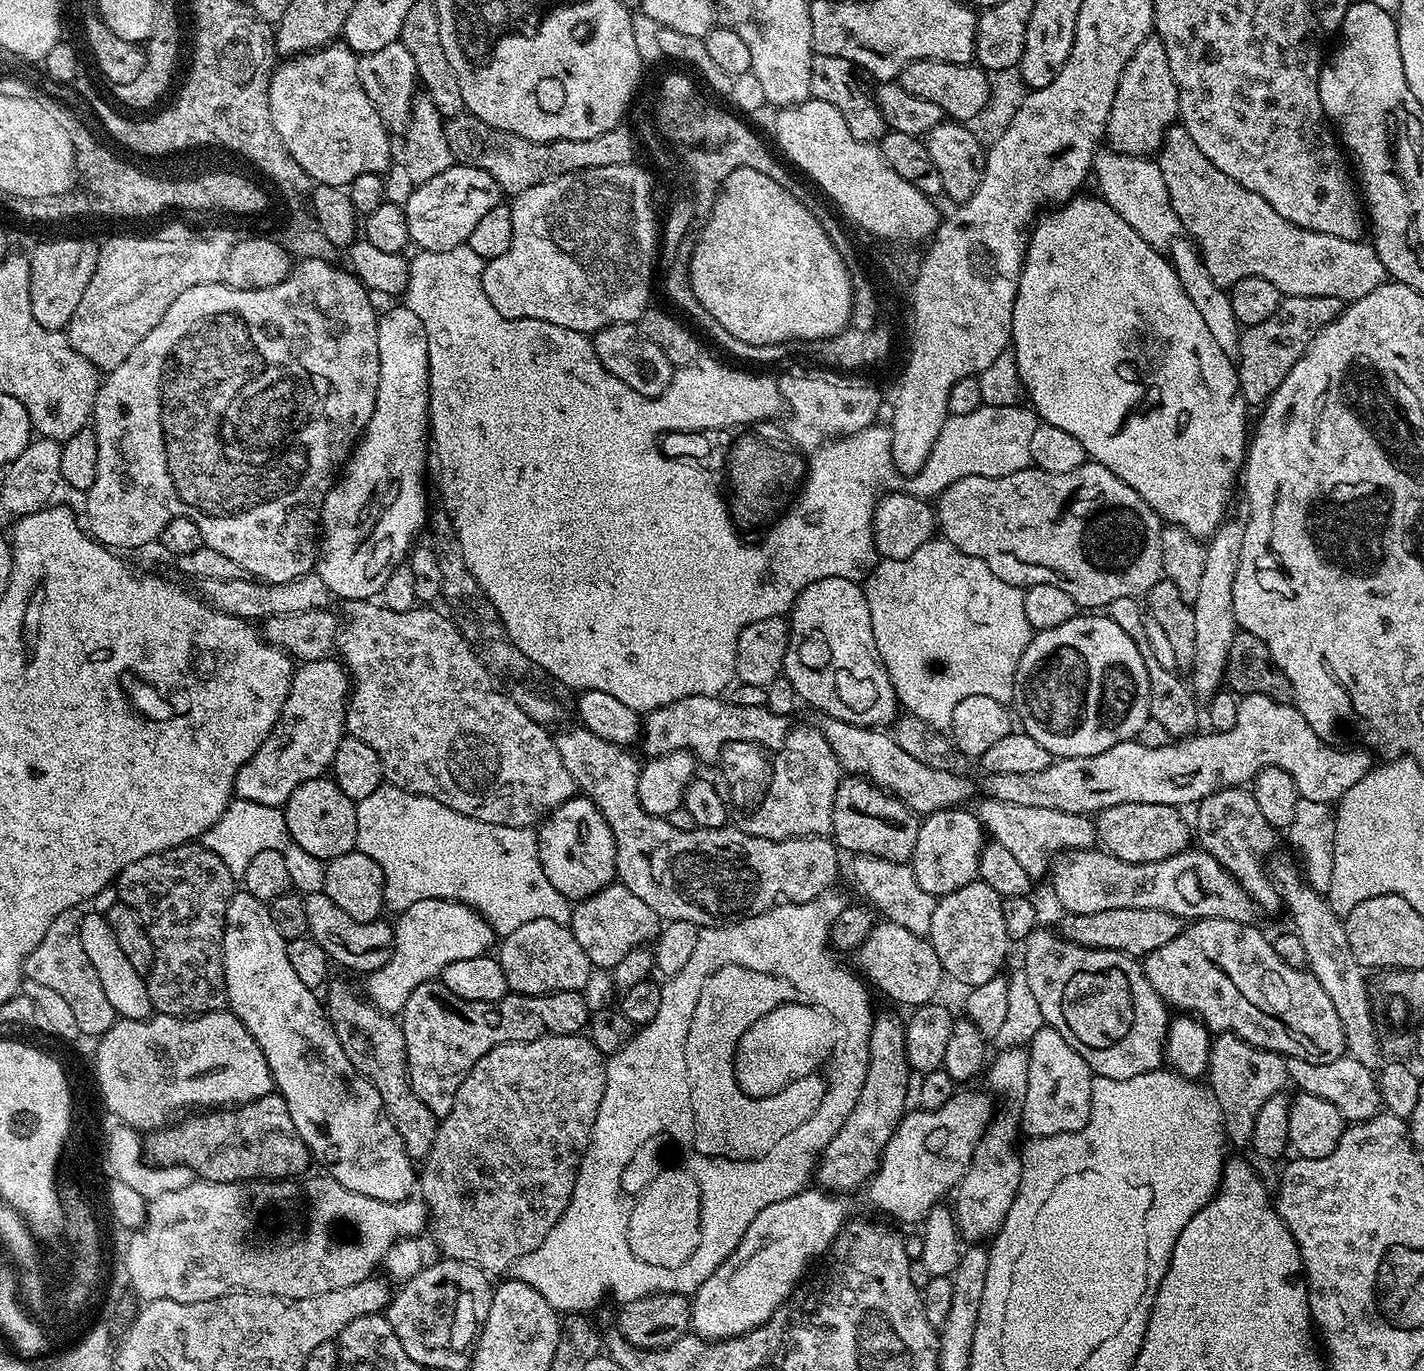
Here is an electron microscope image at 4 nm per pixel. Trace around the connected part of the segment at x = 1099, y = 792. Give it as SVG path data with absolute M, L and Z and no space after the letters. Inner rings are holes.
M1262 694L1246 696L1239 701L1238 718L1234 718L1234 726L1230 726L1230 730L1208 730L1205 736L1200 735L1193 734L1157 748L1142 746L1135 739L1127 740L1118 746L1110 746L1110 750L1102 750L1102 754L1053 759L1052 764L1046 766L1046 770L1038 770L1038 774L991 774L984 784L983 795L994 800L1011 802L1014 806L1039 806L1042 810L1062 810L1079 816L1095 814L1110 806L1122 806L1122 802L1196 806L1208 795L1215 793L1221 785L1244 786L1255 780L1264 768L1281 768L1286 770L1286 774L1290 774L1290 778L1294 778L1294 786L1298 786L1303 799L1331 805L1339 802L1342 794L1350 790L1350 786L1362 782L1362 778L1374 767L1371 751L1360 746L1348 746L1344 748L1346 758L1340 758L1338 746L1318 738L1318 734L1310 730L1306 718L1302 718L1295 704L1271 700Z

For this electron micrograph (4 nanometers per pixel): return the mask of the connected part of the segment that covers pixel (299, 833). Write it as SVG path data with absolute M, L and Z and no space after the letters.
M321 778L300 784L288 803L282 808L291 843L314 854L322 861L330 861L338 854L346 854L356 848L356 804L342 794L335 779Z

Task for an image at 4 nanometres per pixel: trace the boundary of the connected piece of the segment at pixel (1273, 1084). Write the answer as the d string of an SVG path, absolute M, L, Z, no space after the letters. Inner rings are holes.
M1222 1032L1212 1040L1212 1049L1208 1051L1206 1080L1220 1107L1227 1143L1247 1149L1252 1143L1258 1110L1262 1110L1270 1098L1281 1095L1284 1084L1289 1083L1288 1062L1281 1053L1257 1048L1233 1032Z

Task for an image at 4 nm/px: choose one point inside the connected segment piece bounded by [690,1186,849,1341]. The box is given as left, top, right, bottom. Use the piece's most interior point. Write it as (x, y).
(759, 1275)

